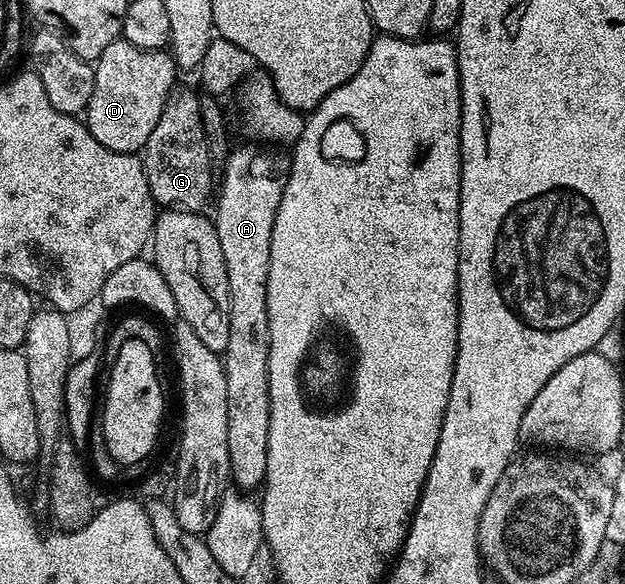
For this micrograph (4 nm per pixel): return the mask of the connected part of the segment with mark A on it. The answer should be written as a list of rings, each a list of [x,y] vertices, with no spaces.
[[[258,145],[262,147],[236,147],[233,146],[229,150],[227,159],[223,160],[222,167],[224,167],[224,180],[219,180],[218,194],[214,199],[214,207],[216,203],[216,215],[214,214],[214,222],[216,224],[216,232],[218,233],[218,241],[222,245],[222,257],[226,261],[226,281],[230,285],[230,341],[226,341],[226,349],[222,352],[222,358],[224,361],[224,372],[226,373],[226,397],[228,398],[228,432],[226,433],[226,441],[228,442],[228,448],[230,449],[230,479],[237,488],[243,489],[245,492],[252,493],[256,487],[259,488],[264,481],[264,474],[266,473],[266,437],[270,433],[270,389],[268,388],[268,318],[266,317],[266,277],[268,276],[268,270],[270,269],[270,237],[274,233],[274,217],[278,213],[278,205],[282,205],[282,193],[286,189],[286,181],[288,180],[288,168],[290,166],[289,160],[284,159],[280,155],[275,155],[272,151],[267,151],[267,146]]]

